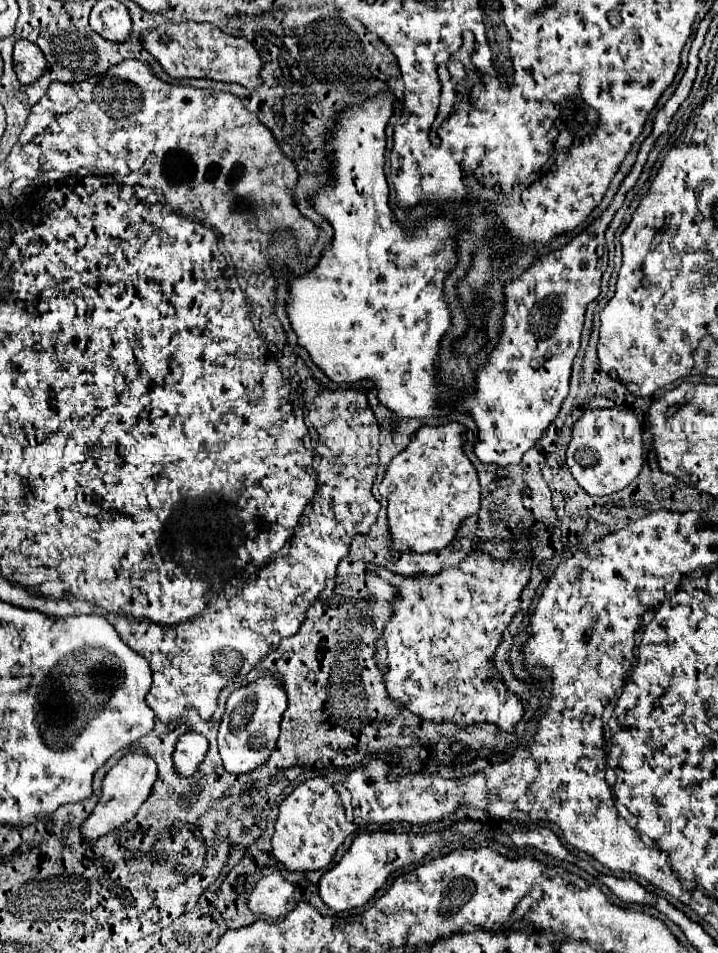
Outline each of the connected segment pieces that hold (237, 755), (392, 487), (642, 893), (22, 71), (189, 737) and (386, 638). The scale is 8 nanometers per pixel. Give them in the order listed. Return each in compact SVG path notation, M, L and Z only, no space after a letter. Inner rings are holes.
M274 672L260 676L256 682L242 686L230 694L218 732L220 756L226 772L230 774L252 772L268 760L280 736L280 720L286 708L288 708L288 696L284 692L284 682L280 674Z
M458 422L442 424L442 426L422 426L408 448L392 458L386 476L380 484L380 494L388 500L388 530L392 540L392 550L396 552L416 552L426 554L440 548L446 548L462 522L478 514L480 510L480 486L478 486L478 474L468 460L468 456L462 450L464 444L464 426Z
M602 876L602 882L624 902L638 902L644 904L647 891L636 880L616 878L616 876Z
M20 38L14 44L14 70L20 84L32 84L46 70L46 58L32 42Z
M188 730L180 736L176 750L174 750L174 766L182 778L192 776L200 762L204 760L208 750L208 740L202 734L196 734L194 730Z
M522 536L520 540L516 540L514 556L508 562L496 562L488 554L470 552L470 556L462 560L458 568L442 570L432 578L406 578L380 566L374 568L380 578L390 582L398 590L394 616L376 644L376 662L386 676L388 694L394 702L406 706L410 712L418 714L424 720L448 720L456 722L460 728L468 724L492 722L502 732L514 732L516 722L520 722L524 714L524 706L520 698L504 688L490 660L494 658L502 632L508 628L512 616L520 610L520 592L530 580L528 558L530 542L526 536Z

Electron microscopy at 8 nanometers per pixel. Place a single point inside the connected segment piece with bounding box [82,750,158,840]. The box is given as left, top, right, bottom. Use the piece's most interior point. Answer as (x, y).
(126, 787)

